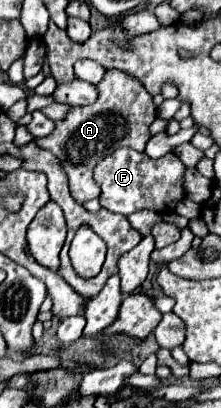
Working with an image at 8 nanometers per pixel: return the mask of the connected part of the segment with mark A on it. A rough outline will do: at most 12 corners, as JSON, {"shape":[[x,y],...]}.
{"shape":[[106,70],[94,104],[72,108],[38,146],[60,160],[80,206],[94,166],[144,152],[156,118],[134,76]]}

